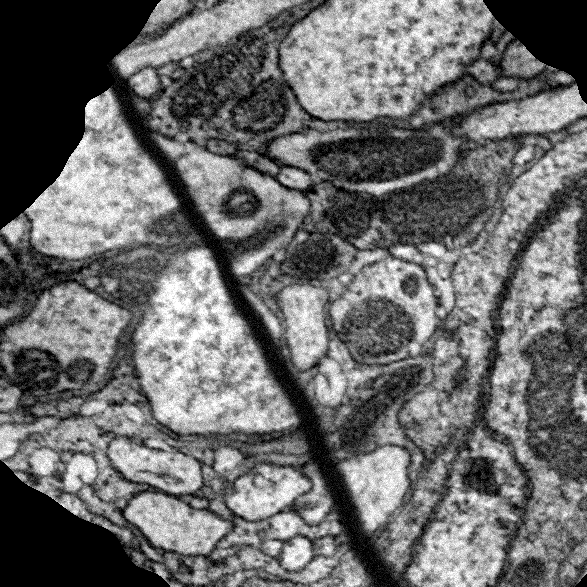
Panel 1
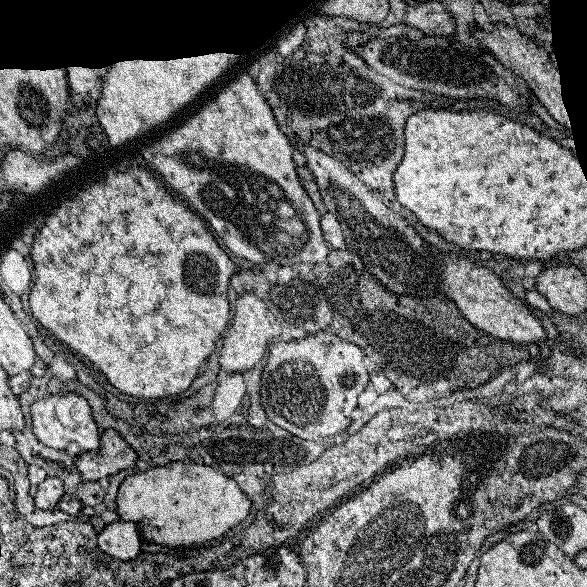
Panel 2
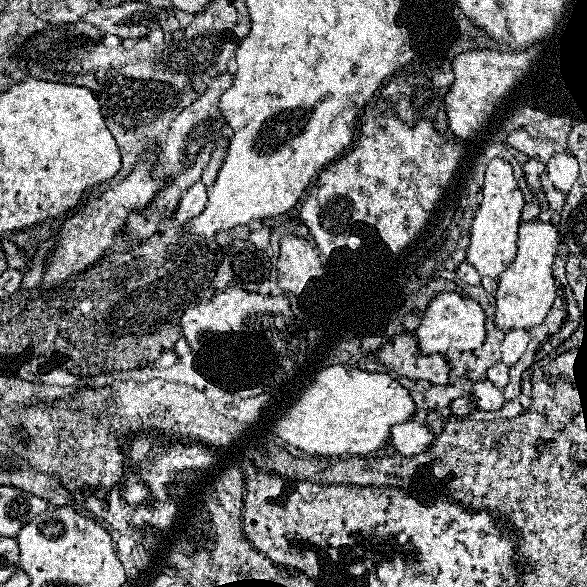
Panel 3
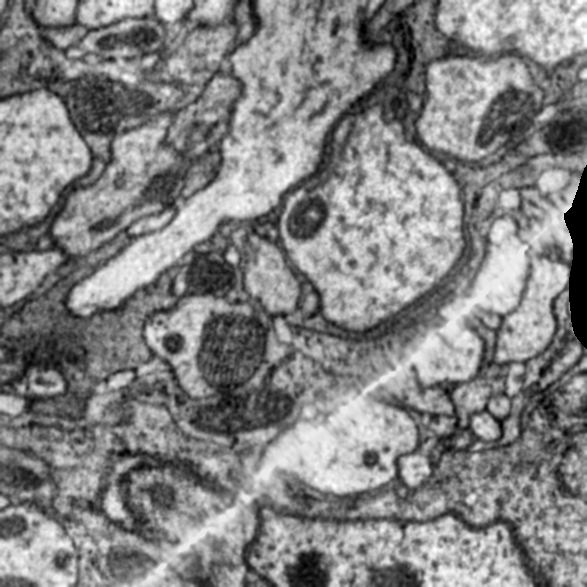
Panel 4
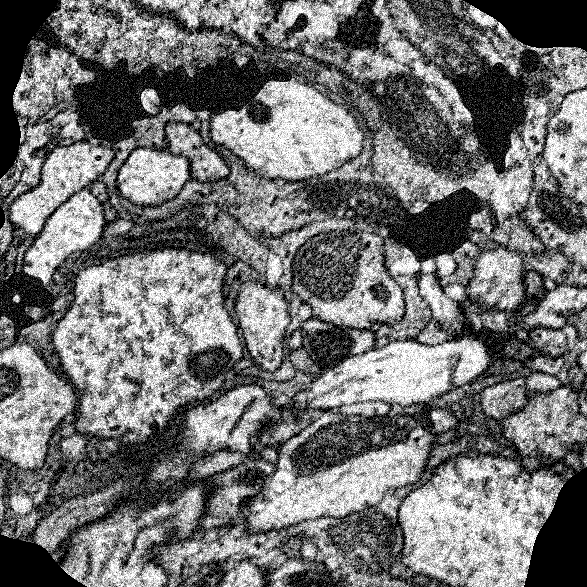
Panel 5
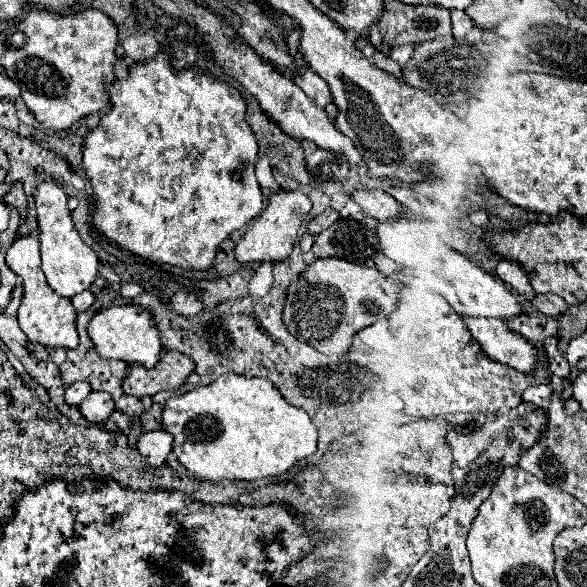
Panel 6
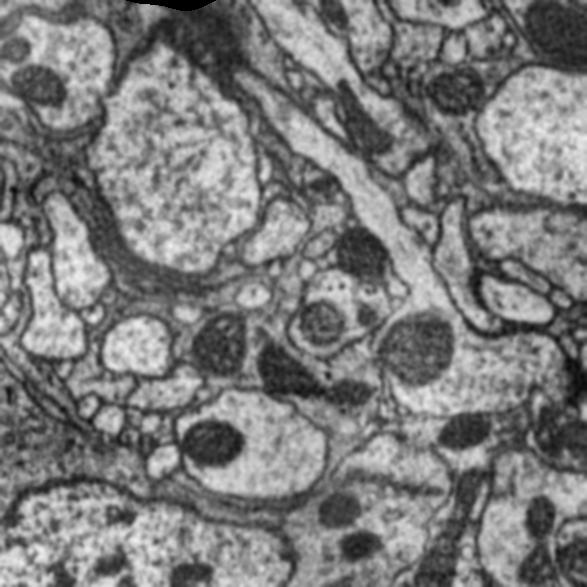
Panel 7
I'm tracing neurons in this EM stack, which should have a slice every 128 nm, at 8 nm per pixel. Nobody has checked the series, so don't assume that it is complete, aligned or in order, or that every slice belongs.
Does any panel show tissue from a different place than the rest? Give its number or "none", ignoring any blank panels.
none

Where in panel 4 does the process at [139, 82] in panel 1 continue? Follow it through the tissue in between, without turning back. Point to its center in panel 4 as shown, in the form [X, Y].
[173, 4]

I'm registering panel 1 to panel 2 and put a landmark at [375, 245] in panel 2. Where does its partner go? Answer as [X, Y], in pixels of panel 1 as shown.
[339, 161]

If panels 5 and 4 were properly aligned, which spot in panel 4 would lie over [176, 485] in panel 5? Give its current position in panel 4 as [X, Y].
[293, 84]

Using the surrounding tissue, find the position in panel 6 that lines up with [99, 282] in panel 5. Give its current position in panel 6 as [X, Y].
[105, 220]

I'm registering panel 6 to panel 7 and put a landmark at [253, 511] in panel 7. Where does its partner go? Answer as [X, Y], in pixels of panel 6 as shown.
[252, 495]

